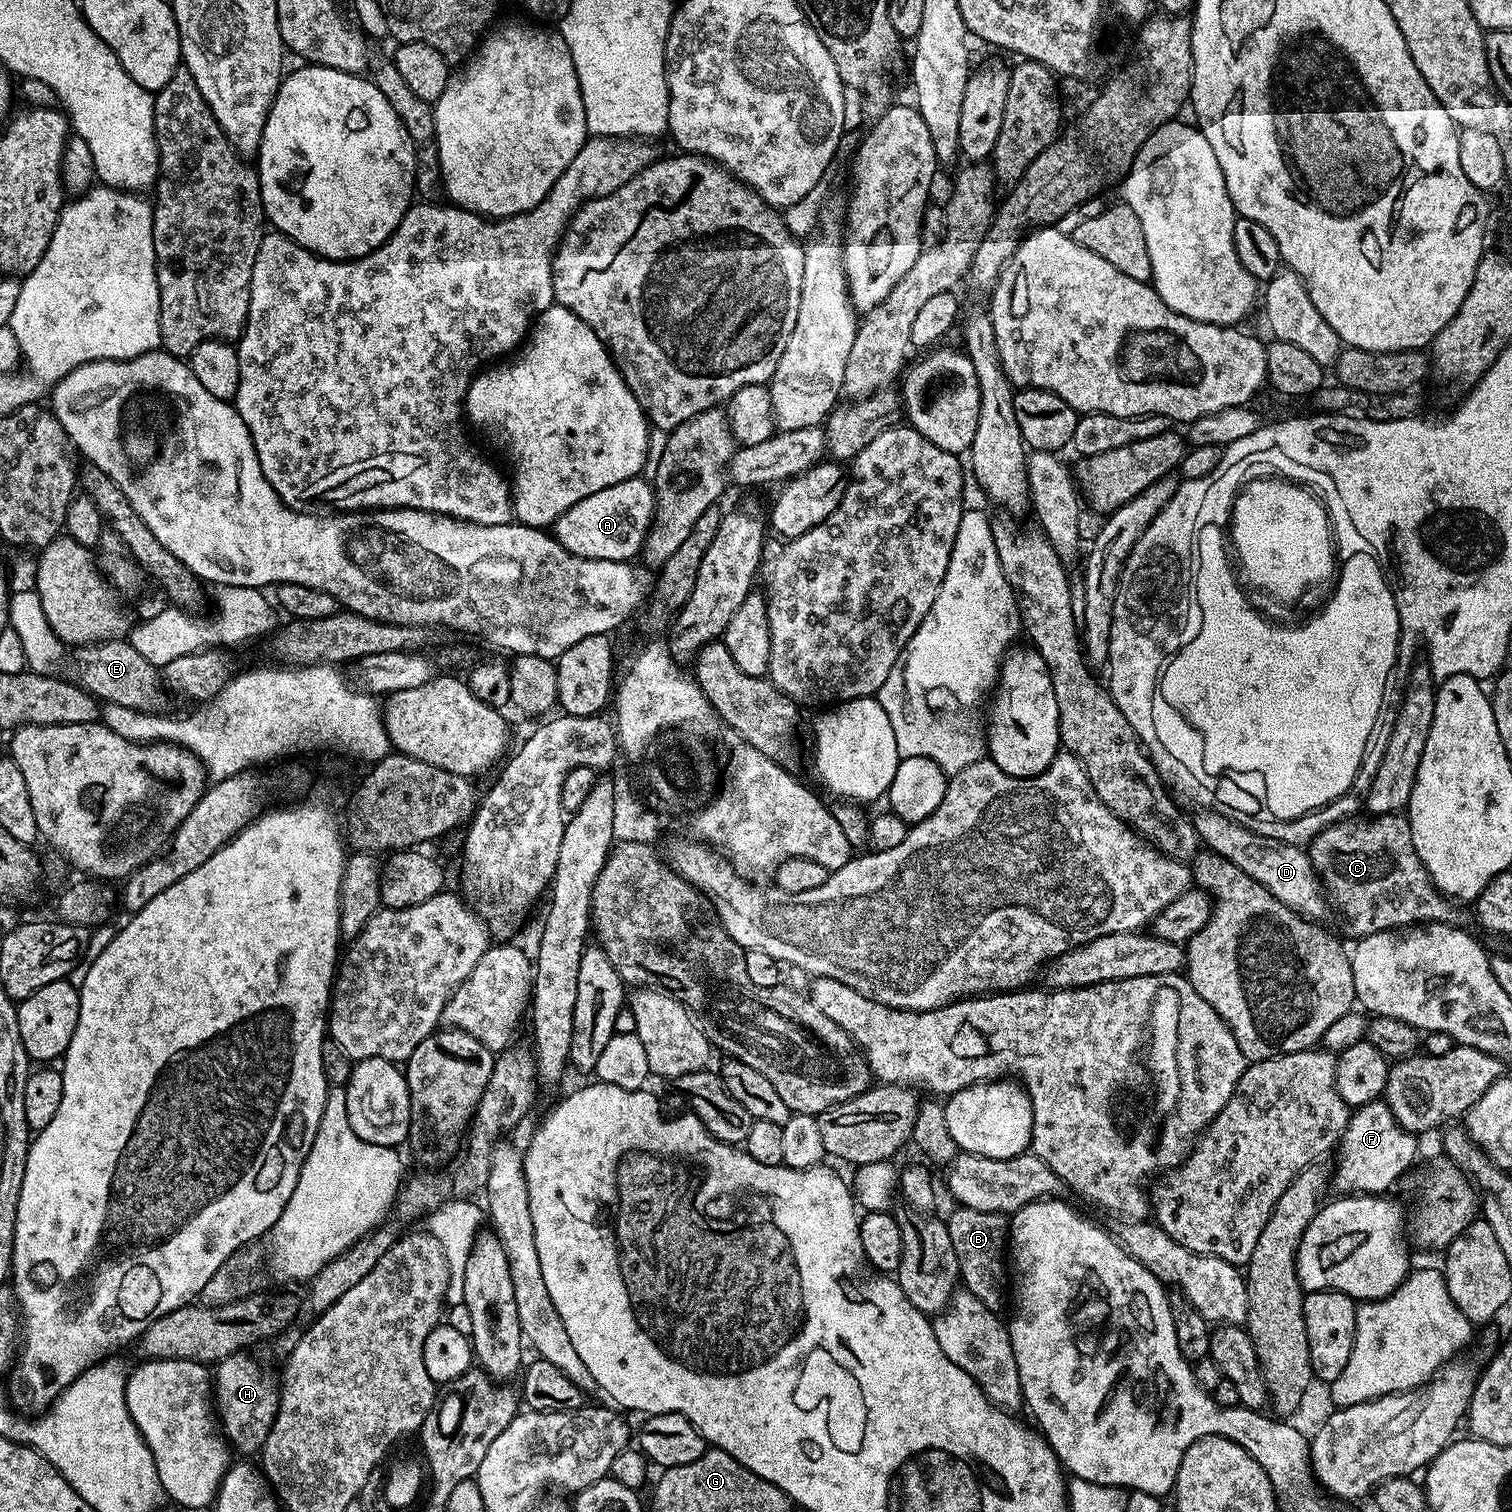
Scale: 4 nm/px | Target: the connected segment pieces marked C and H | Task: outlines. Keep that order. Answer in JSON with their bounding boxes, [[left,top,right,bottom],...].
[[1306,815,1459,938],[214,1350,280,1458]]

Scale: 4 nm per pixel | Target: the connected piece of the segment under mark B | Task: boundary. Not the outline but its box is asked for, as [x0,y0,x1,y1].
[946,1206,1010,1313]

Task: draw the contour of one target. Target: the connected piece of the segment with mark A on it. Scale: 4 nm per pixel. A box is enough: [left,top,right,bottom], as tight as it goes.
[554,478,656,561]

